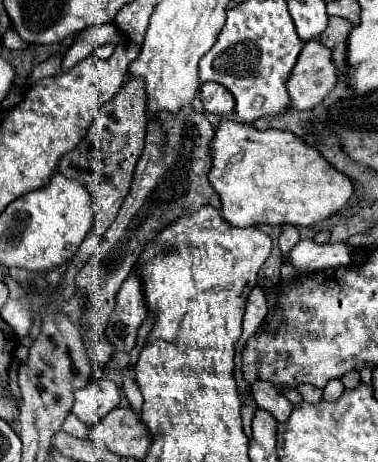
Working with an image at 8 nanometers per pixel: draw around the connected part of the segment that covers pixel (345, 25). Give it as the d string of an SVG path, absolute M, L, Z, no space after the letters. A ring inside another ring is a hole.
M330 16L328 28L316 38L320 44L326 44L326 48L330 48L334 66L338 70L346 68L346 38L348 38L350 30L352 30L352 24L348 20Z

